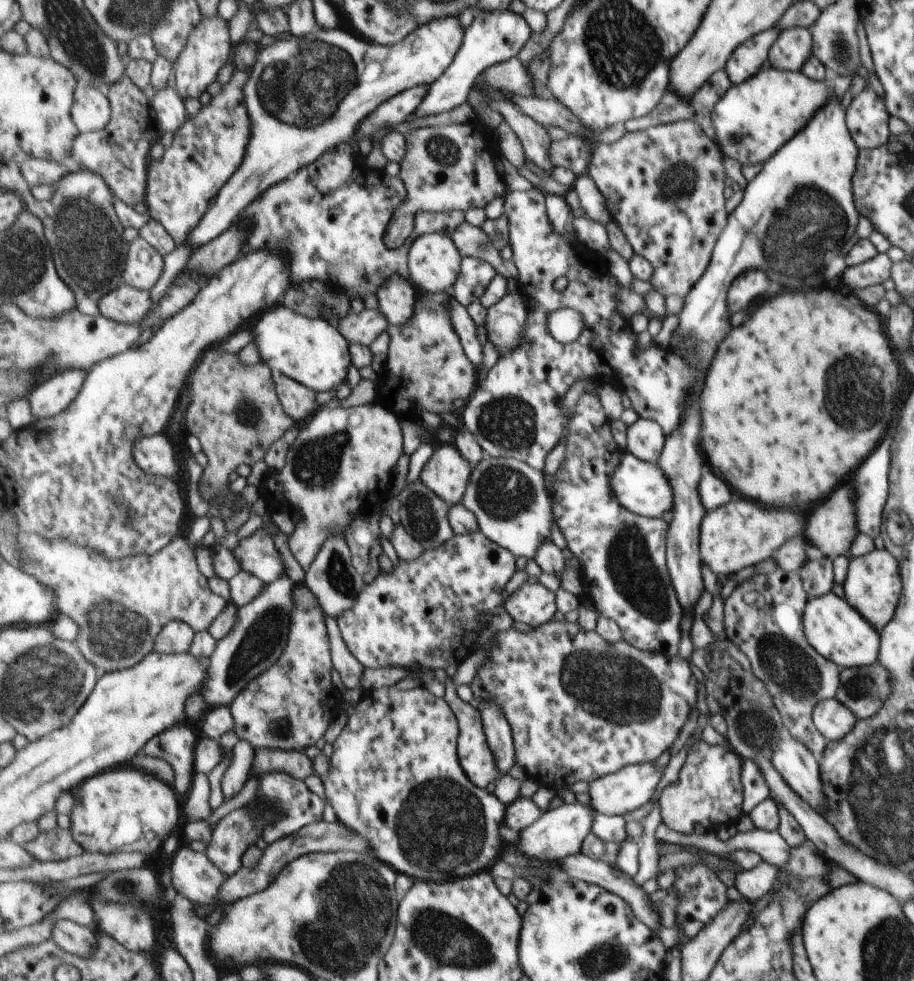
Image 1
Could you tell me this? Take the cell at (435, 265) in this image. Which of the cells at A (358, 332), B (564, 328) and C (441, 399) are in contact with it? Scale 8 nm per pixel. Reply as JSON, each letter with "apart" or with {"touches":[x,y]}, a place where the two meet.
{"A":"apart","B":"apart","C":{"touches":[434,293]}}

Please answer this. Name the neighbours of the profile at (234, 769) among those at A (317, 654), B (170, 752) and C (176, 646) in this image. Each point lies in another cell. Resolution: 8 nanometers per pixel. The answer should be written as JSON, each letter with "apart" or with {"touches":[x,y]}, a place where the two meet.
{"A":{"touches":[249,742]},"B":"apart","C":"apart"}

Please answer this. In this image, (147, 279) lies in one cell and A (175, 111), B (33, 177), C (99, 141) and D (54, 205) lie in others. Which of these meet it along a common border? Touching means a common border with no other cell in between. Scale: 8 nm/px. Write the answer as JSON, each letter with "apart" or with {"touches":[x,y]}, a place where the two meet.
{"A":"apart","B":"apart","C":"apart","D":{"touches":[125,262]}}

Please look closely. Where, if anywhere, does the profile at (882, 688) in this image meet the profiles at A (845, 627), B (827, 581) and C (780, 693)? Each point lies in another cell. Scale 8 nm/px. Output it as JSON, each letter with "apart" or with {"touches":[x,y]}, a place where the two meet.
{"A":{"touches":[859,666]},"B":"apart","C":{"touches":[840,683]}}

